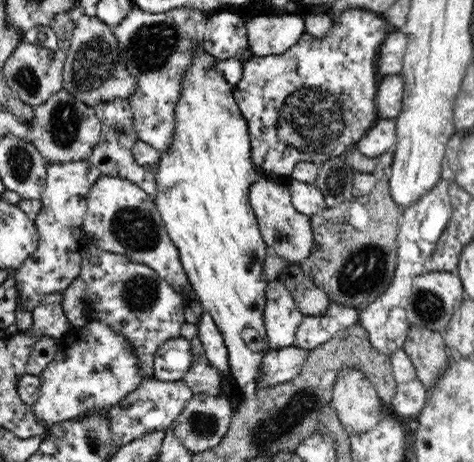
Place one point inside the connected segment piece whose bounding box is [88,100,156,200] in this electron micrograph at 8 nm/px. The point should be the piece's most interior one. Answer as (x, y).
(112, 155)

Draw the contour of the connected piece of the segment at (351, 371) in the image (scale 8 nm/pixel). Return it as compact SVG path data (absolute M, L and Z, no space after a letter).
M344 368L335 378L330 404L349 434L362 434L374 428L384 406L371 381L356 368Z

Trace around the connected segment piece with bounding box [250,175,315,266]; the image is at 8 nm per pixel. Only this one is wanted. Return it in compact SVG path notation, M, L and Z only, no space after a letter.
M265 175L260 176L250 186L250 205L258 219L258 227L267 247L274 248L279 256L289 261L291 266L304 263L314 250L314 232L310 217L296 211L296 207L292 205L288 184L278 185L266 179Z

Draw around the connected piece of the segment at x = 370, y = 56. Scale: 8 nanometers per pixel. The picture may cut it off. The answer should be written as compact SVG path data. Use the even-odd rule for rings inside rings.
M348 9L344 10L332 24L331 30L324 38L315 38L314 36L305 34L301 40L291 46L286 52L277 55L256 56L250 60L242 62L242 80L234 85L234 99L240 105L242 115L248 121L248 129L250 129L250 139L252 139L252 161L264 173L281 175L289 179L294 167L298 162L314 162L323 164L324 161L333 159L335 156L344 156L345 152L357 143L365 134L374 126L374 123L379 118L377 115L376 94L377 84L380 76L377 72L377 58L380 52L380 47L384 40L389 36L390 24L384 17L384 14L378 14L364 9Z

